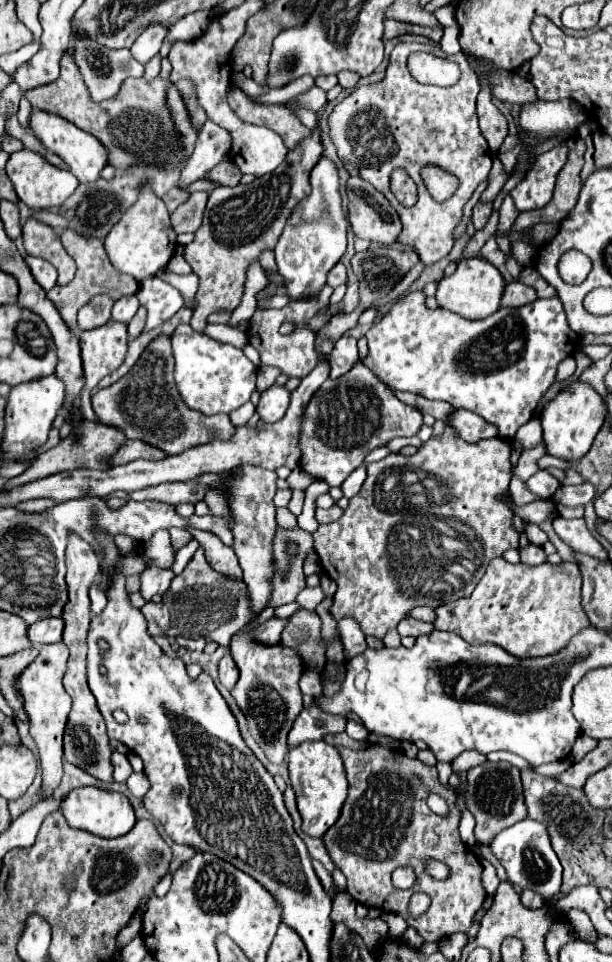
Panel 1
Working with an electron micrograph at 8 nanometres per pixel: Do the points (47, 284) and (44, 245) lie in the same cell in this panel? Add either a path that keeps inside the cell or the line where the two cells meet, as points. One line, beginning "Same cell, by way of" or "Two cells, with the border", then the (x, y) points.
Two cells, with the border (27, 255), (37, 256), (38, 258), (47, 260), (58, 271), (57, 285)

